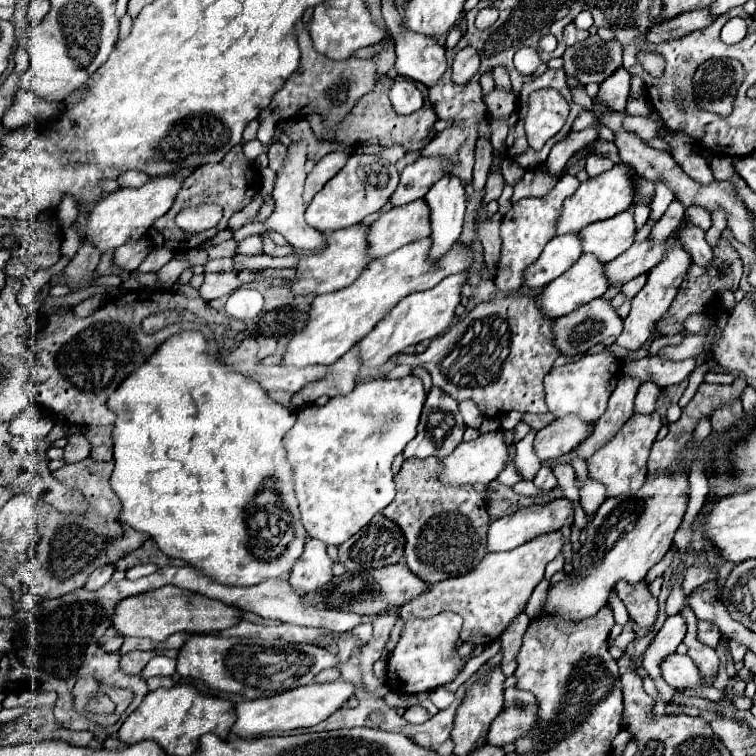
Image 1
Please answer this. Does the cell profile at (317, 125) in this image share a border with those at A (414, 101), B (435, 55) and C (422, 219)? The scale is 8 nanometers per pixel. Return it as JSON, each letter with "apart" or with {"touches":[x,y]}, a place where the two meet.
{"A":{"touches":[393,106]},"B":{"touches":[421,82]},"C":"apart"}

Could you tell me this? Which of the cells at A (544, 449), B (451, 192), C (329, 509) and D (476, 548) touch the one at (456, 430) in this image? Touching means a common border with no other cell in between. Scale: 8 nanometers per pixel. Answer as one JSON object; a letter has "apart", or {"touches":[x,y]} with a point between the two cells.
{"A":"apart","B":"apart","C":{"touches":[418,422]},"D":{"touches":[424,457]}}

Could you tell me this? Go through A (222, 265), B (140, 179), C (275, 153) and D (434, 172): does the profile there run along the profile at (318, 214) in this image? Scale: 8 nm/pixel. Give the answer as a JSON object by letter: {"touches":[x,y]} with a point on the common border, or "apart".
{"A":"apart","B":"apart","C":"apart","D":{"touches":[395,188]}}

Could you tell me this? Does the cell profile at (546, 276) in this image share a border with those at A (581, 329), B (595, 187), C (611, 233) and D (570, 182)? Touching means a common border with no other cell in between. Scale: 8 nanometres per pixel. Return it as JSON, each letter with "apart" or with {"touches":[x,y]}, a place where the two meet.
{"A":"apart","B":{"touches":[566,233]},"C":{"touches":[580,243]},"D":{"touches":[535,260]}}

